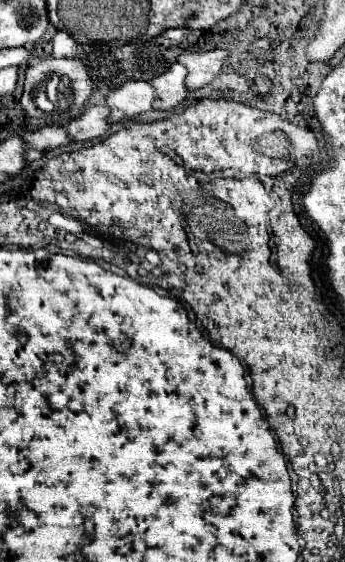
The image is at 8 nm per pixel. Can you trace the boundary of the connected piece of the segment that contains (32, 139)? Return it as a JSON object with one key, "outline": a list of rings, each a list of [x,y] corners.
{"outline":[[[43,127],[39,131],[27,131],[21,137],[27,143],[29,161],[39,161],[45,151],[65,147],[71,143],[71,137],[63,127]]]}

